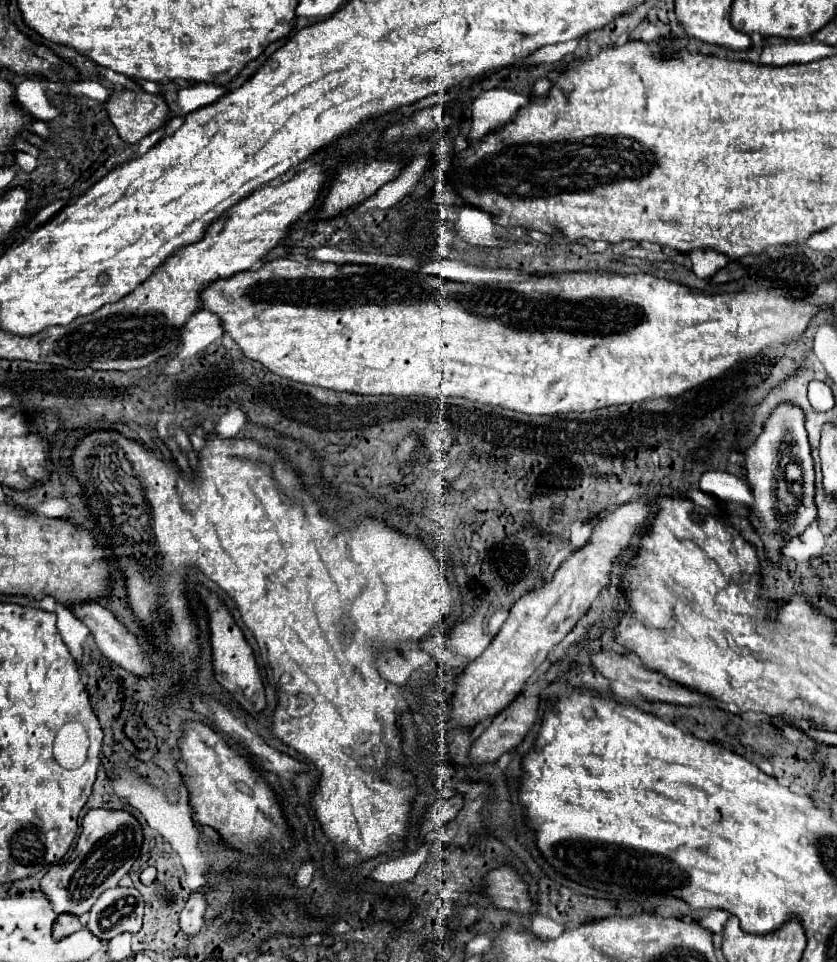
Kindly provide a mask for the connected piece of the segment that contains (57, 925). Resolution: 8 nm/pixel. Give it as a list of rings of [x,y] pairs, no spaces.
[[[60,914],[56,918],[56,922],[54,922],[52,936],[54,936],[54,940],[60,940],[60,938],[66,938],[66,936],[70,936],[72,932],[76,932],[80,928],[82,928],[82,924],[78,922],[76,916],[72,916],[72,914]]]

